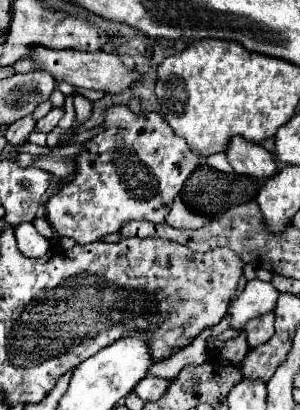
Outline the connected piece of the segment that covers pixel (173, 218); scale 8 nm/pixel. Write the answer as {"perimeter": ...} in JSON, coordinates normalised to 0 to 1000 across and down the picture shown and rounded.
{"perimeter":[[[590,480],[590,490],[577,490],[577,505],[550,534],[557,549],[583,554],[583,559],[657,559],[657,554],[683,554],[683,544],[703,544],[710,529],[657,520],[643,510],[630,510],[603,480]]]}

